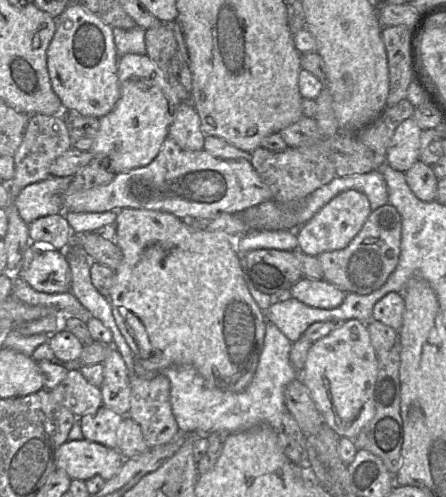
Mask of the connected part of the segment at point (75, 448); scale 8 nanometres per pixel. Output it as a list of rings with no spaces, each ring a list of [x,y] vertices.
[[[86,439],[68,440],[56,451],[57,469],[64,470],[72,480],[100,476],[108,481],[120,471],[124,460],[119,450]]]

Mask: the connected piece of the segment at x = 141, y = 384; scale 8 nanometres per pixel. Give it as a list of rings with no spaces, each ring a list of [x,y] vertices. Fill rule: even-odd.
[[[131,373],[129,382],[131,394],[127,417],[130,417],[141,427],[143,438],[150,448],[167,444],[180,433],[177,421],[172,413],[169,379],[162,374],[152,379],[144,379],[135,373]]]

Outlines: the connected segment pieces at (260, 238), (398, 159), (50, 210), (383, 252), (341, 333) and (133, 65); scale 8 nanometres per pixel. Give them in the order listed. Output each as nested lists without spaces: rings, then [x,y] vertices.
[[[252,230],[235,238],[235,246],[241,261],[248,252],[257,249],[295,251],[298,239],[294,230]]]
[[[414,119],[404,120],[395,130],[386,153],[386,163],[406,173],[418,160],[422,129]]]
[[[53,177],[26,186],[15,198],[21,219],[29,226],[33,221],[47,215],[63,213],[63,194],[72,177]]]
[[[387,203],[374,210],[366,219],[360,232],[341,250],[324,252],[317,256],[324,280],[346,293],[368,295],[381,288],[396,269],[401,249],[401,216]]]
[[[349,319],[342,323],[330,332],[327,336],[315,341],[311,348],[309,349],[307,359],[303,370],[301,371],[301,379],[303,383],[309,388],[310,394],[323,417],[325,418],[327,424],[340,436],[354,439],[359,432],[373,419],[375,415],[375,383],[378,374],[378,355],[372,345],[370,333],[368,330],[367,323],[362,322],[358,319]]]
[[[127,54],[118,59],[120,99],[114,109],[99,118],[100,127],[89,152],[106,157],[116,175],[149,165],[158,155],[181,100],[158,66],[145,54]]]

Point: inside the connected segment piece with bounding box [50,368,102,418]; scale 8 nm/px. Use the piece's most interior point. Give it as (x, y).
(75, 393)

